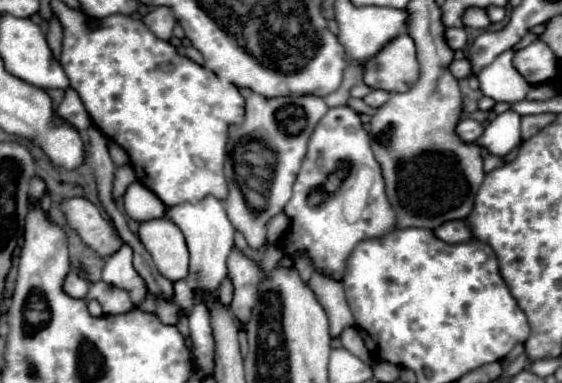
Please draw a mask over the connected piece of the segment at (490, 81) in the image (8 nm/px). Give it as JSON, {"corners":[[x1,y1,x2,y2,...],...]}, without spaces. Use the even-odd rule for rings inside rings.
{"corners":[[512,50,500,54,482,74,478,74,480,90,494,102,520,102,528,96,530,84,512,66]]}

